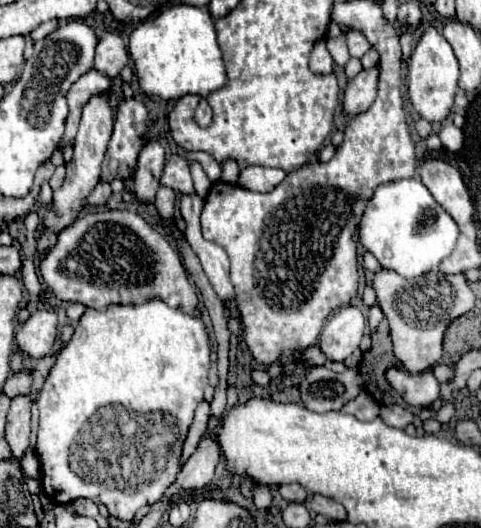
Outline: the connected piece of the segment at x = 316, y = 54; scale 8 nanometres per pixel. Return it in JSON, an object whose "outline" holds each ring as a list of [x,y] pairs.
{"outline":[[[321,38],[315,42],[313,46],[313,52],[311,52],[311,62],[309,62],[309,68],[315,72],[315,74],[327,74],[333,70],[333,58],[327,50],[327,40]]]}

